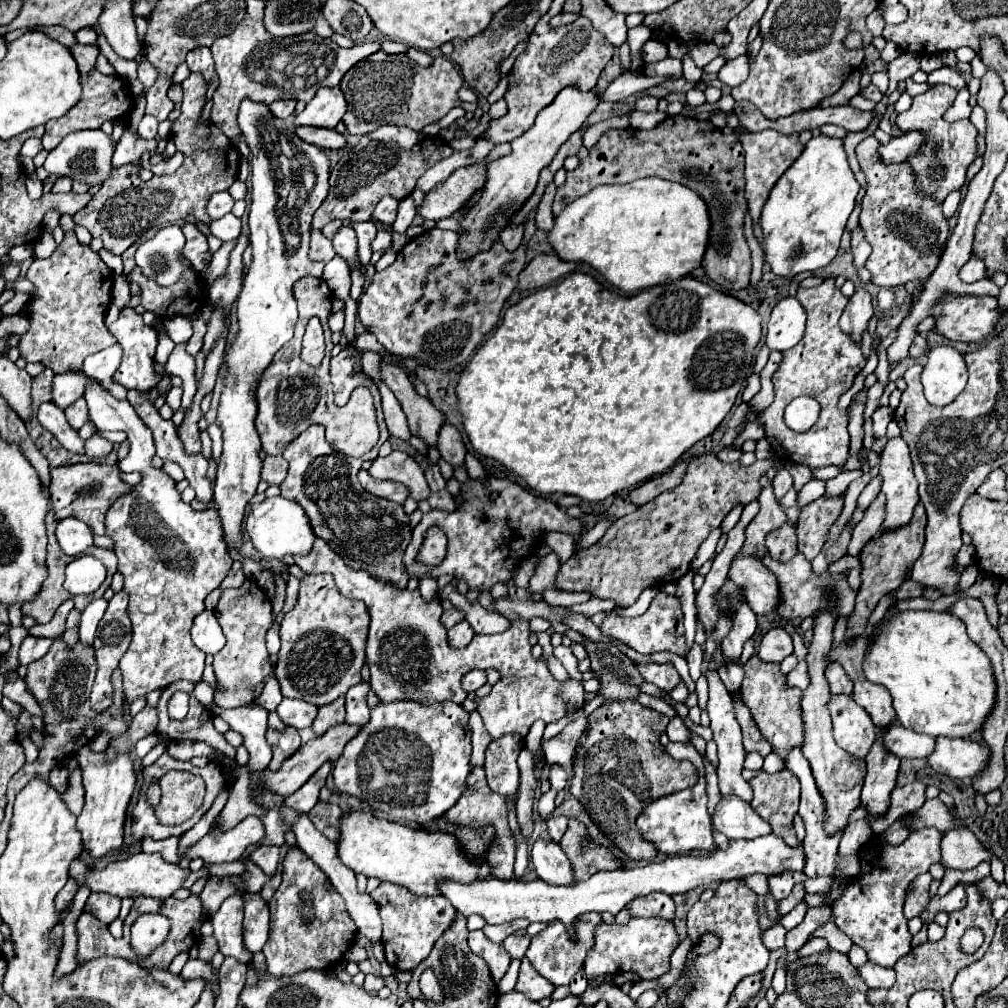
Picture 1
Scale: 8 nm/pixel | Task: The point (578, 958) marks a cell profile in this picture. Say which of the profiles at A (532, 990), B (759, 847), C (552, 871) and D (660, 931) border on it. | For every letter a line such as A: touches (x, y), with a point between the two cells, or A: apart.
A: touches (539, 972)
B: touches (581, 915)
C: apart
D: touches (593, 943)

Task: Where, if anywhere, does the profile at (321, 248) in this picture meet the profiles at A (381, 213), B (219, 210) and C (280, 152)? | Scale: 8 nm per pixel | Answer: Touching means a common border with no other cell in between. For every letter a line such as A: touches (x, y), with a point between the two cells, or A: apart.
A: apart
B: apart
C: touches (308, 250)

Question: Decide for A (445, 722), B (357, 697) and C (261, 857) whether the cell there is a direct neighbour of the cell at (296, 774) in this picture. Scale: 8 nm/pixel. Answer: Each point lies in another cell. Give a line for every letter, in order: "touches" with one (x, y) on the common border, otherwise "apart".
A: touches (346, 744)
B: touches (352, 724)
C: apart

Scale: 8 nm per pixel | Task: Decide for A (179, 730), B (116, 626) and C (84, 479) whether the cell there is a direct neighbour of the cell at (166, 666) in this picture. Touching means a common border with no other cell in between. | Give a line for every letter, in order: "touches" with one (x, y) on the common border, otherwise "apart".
A: touches (179, 680)
B: touches (131, 624)
C: touches (111, 505)

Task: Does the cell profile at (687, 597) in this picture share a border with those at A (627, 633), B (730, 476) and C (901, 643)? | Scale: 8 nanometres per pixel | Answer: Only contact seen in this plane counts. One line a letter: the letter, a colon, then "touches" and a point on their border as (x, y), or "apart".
A: touches (682, 622)
B: touches (682, 576)
C: apart

